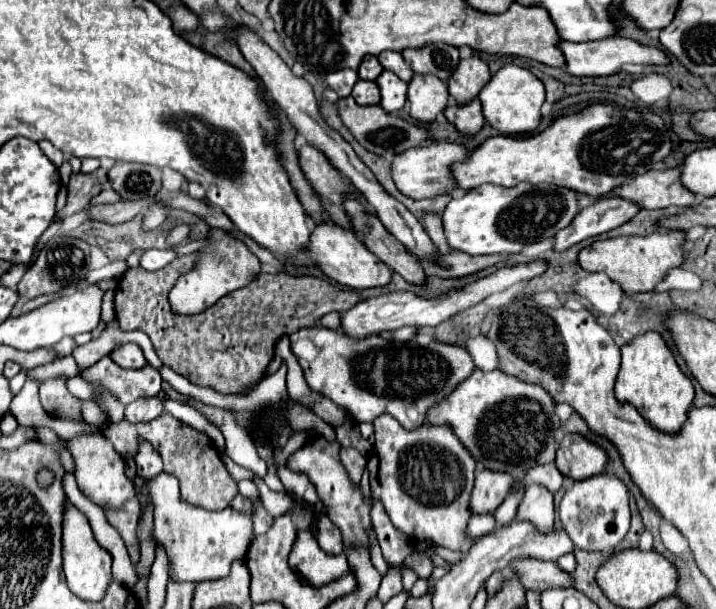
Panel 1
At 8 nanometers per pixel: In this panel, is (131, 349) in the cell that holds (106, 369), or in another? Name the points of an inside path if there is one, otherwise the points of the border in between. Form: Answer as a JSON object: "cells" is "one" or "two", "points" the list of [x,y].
{"cells":"two","points":[[110,355],[110,358],[112,358],[112,360],[118,366],[121,366],[126,370],[140,370],[140,368],[143,368],[144,366],[148,365]]}

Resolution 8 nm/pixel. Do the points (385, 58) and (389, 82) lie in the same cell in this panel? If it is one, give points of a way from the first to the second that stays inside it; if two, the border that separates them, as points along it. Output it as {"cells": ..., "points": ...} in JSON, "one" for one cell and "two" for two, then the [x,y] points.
{"cells":"two","points":[[384,70],[394,72],[394,74],[396,74],[398,78],[401,78],[405,83],[407,83]]}

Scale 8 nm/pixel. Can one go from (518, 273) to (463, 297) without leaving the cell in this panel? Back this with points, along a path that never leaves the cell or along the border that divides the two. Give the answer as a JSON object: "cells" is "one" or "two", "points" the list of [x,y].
{"cells":"one","points":[[490,282]]}

